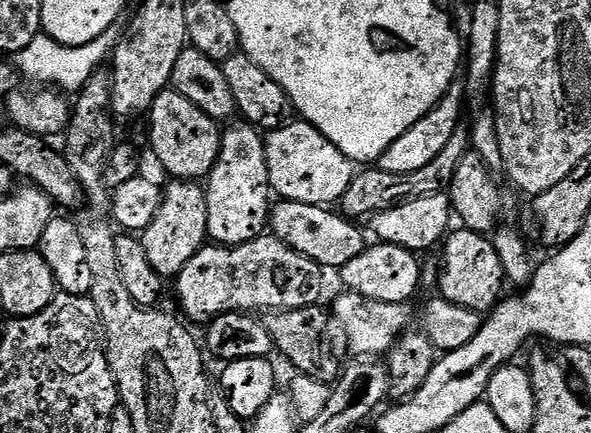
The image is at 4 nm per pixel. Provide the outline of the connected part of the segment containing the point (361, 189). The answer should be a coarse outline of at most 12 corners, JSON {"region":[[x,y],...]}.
{"region":[[461,127],[434,160],[394,175],[364,167],[339,201],[343,216],[371,218],[447,191],[470,151]]}

